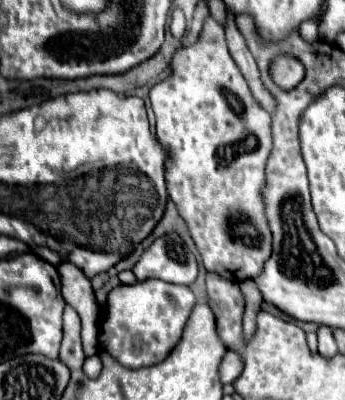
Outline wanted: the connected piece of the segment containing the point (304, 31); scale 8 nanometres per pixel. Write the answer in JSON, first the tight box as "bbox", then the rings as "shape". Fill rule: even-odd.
{"bbox":[299,20,321,42],"shape":[[[305,20],[299,30],[301,30],[301,36],[307,40],[307,42],[315,42],[319,38],[319,24],[321,20]]]}

